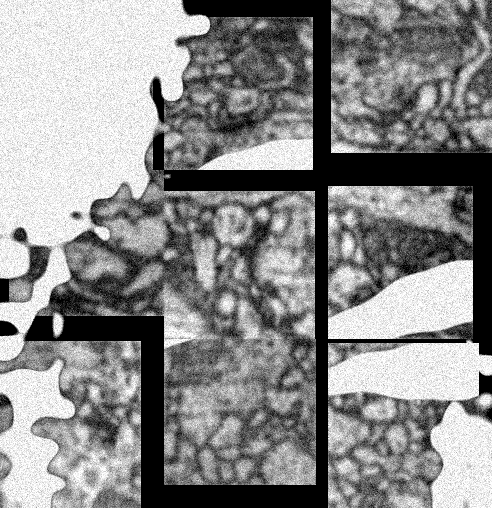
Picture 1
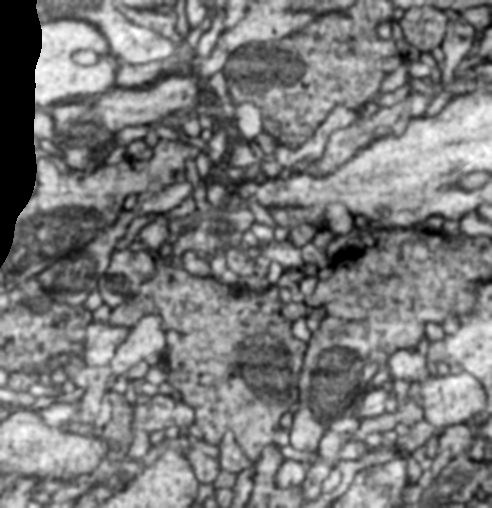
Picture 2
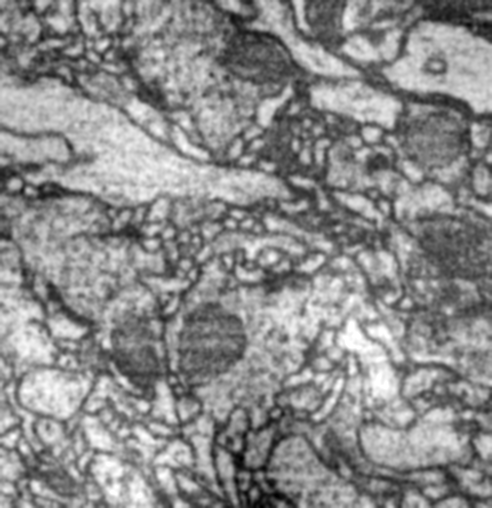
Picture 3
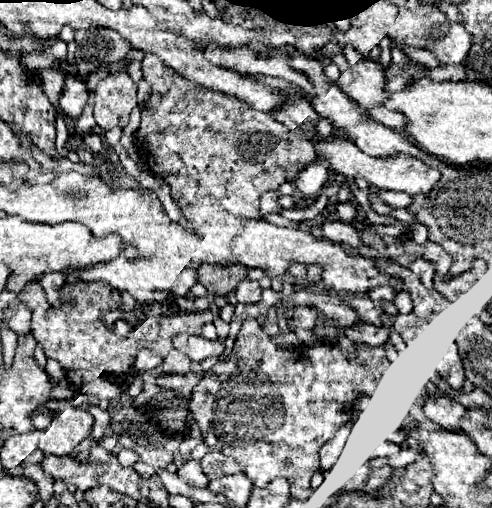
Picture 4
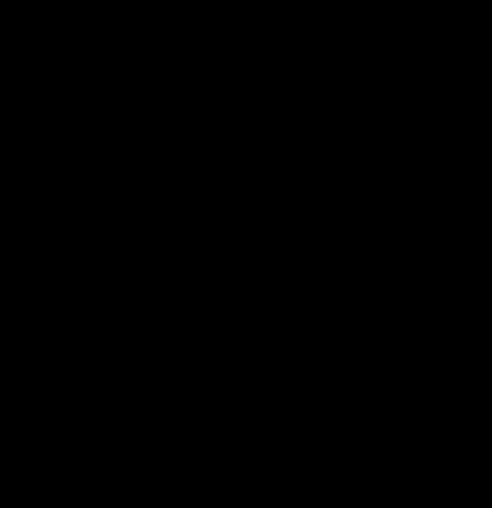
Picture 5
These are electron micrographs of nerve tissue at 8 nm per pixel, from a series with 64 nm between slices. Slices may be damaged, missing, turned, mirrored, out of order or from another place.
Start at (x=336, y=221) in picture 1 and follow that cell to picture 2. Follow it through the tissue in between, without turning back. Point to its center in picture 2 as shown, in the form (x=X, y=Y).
(x=155, y=235)

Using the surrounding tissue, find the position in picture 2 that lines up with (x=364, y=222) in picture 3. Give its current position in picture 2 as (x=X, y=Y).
(x=142, y=222)

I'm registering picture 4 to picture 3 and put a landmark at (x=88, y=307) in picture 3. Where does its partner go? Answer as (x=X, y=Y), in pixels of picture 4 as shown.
(x=123, y=371)

